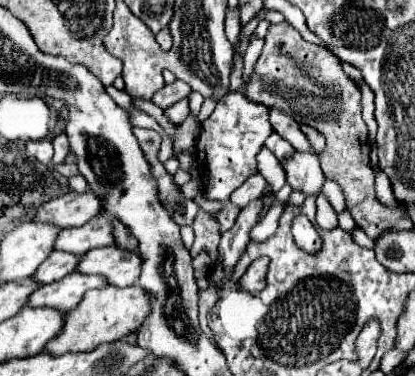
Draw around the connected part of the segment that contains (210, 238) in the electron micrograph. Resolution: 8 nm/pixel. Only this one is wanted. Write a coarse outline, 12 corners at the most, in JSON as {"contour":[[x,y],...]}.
{"contour":[[200,208],[192,228],[196,232],[190,254],[196,256],[202,248],[218,252],[220,234],[216,220]]}

